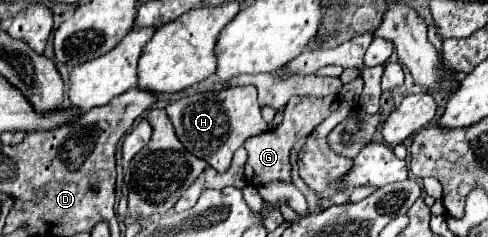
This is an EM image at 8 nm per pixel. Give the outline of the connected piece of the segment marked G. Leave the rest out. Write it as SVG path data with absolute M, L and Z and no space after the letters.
M291 97L285 105L285 119L277 129L265 131L257 137L251 137L245 141L247 149L247 163L245 163L245 179L249 185L267 185L271 181L285 181L291 183L291 163L289 163L289 151L293 143L301 135L309 135L317 125L321 125L339 105L335 103L335 97Z

